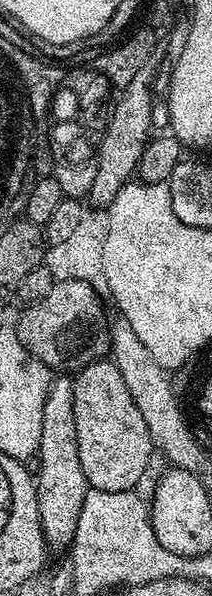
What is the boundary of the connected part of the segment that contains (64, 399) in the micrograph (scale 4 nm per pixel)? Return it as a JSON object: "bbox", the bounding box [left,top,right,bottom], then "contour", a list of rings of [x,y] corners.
{"bbox":[35,374,88,553],"contour":[[[60,374],[48,385],[46,402],[42,406],[42,438],[40,439],[40,469],[35,469],[38,518],[44,540],[53,553],[71,549],[72,539],[78,530],[78,514],[82,514],[82,502],[88,493],[88,479],[82,474],[82,462],[78,462],[78,426],[74,426],[73,377]]]}

